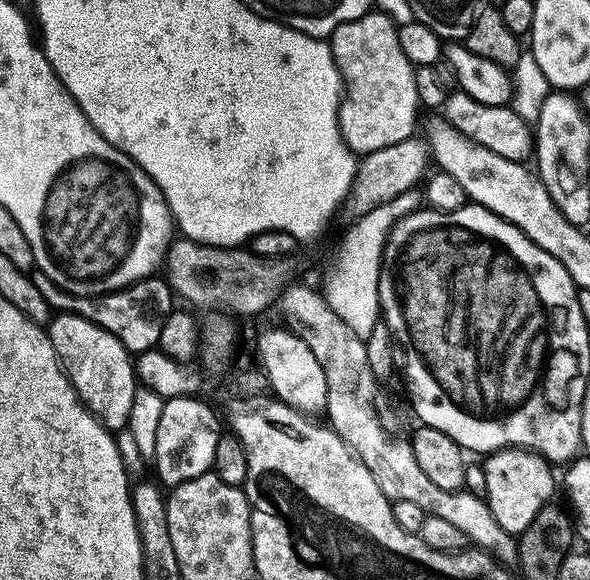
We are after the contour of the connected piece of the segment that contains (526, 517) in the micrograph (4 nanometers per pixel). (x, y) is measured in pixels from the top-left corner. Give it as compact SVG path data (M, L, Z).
M508 448L486 455L482 463L485 478L485 497L493 512L493 520L512 536L523 534L544 506L552 501L557 478L551 475L552 467L538 454L522 448Z

